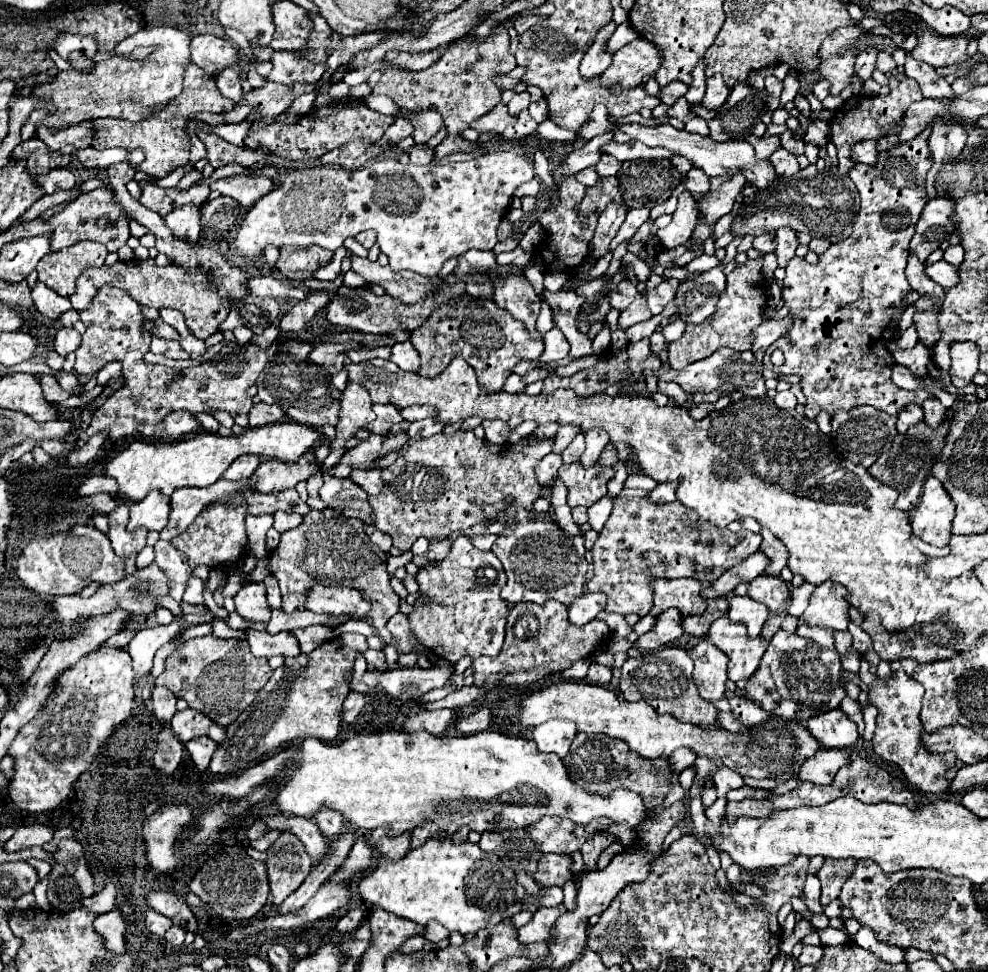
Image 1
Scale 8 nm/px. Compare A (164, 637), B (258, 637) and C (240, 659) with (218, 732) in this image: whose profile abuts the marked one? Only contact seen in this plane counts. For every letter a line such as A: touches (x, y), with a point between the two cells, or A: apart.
A: apart
B: apart
C: touches (208, 716)

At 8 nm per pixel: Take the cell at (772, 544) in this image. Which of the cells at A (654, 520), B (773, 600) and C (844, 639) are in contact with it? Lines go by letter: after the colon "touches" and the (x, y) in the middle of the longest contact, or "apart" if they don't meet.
A: touches (760, 541)
B: touches (772, 575)
C: apart

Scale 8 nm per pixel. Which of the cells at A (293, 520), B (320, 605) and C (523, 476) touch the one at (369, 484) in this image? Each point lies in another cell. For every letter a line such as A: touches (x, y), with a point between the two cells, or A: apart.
A: apart
B: apart
C: touches (382, 485)

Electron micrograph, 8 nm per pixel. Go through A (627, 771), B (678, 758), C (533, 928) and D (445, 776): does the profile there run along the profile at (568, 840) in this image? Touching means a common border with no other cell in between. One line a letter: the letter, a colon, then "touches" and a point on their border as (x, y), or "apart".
A: apart
B: apart
C: apart
D: touches (560, 818)

